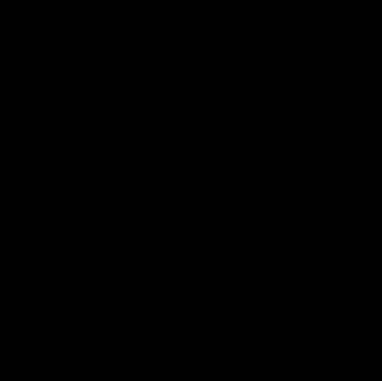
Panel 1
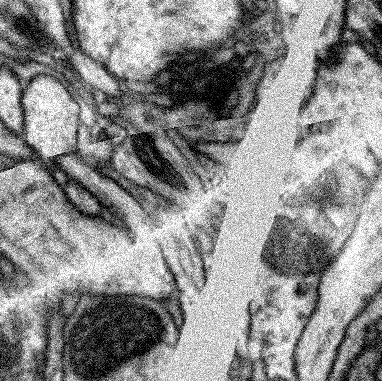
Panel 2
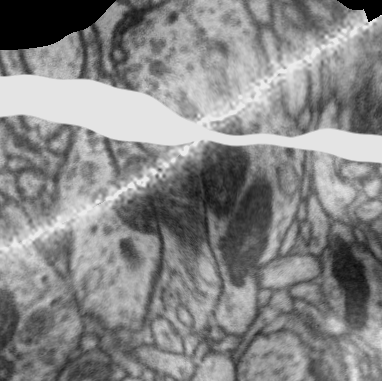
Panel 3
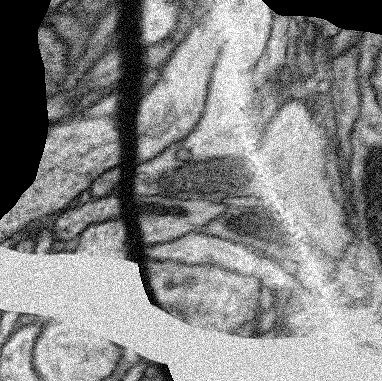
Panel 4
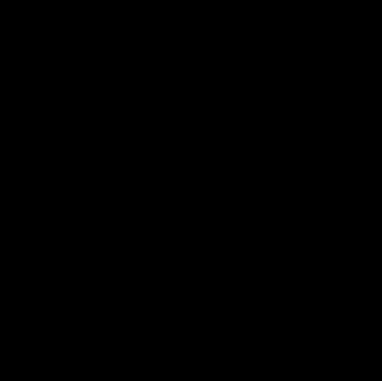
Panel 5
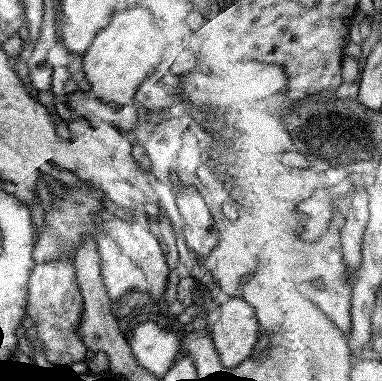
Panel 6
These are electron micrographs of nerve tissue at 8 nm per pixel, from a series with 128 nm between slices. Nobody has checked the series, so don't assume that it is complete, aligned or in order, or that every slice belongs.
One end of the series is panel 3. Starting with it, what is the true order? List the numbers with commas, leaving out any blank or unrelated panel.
3, 6, 4, 2

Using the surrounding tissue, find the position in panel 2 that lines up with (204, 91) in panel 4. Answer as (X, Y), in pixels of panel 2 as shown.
(248, 323)

